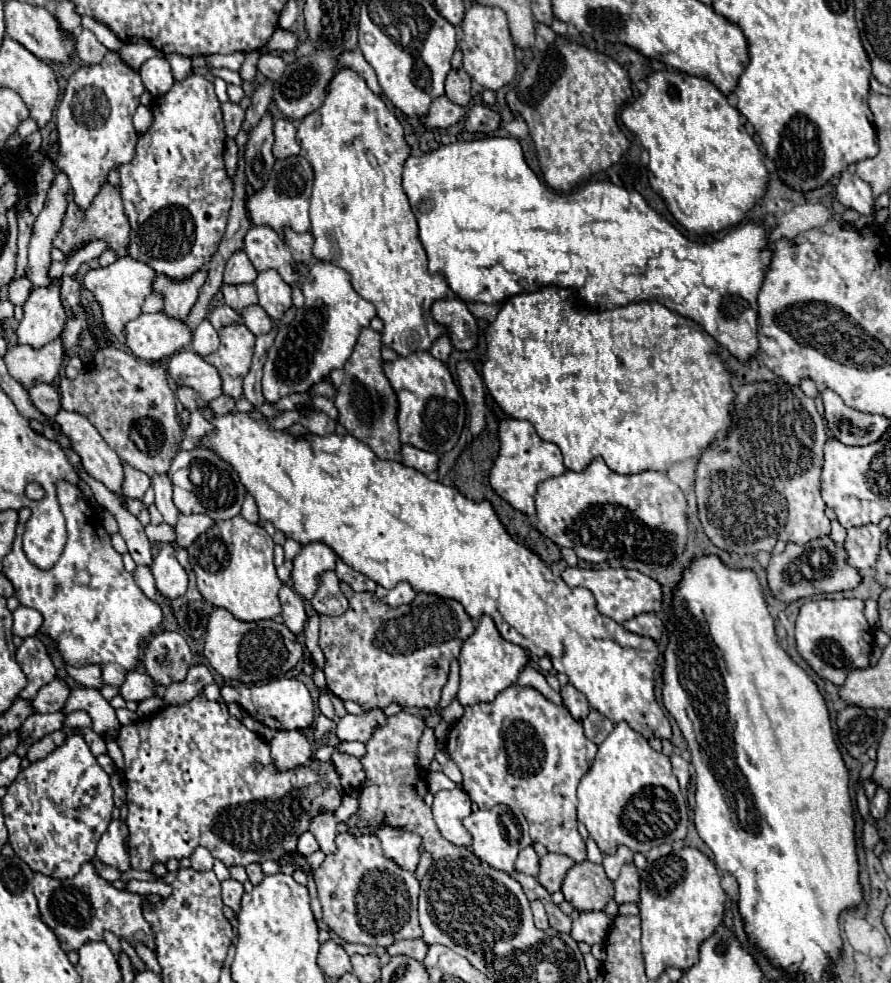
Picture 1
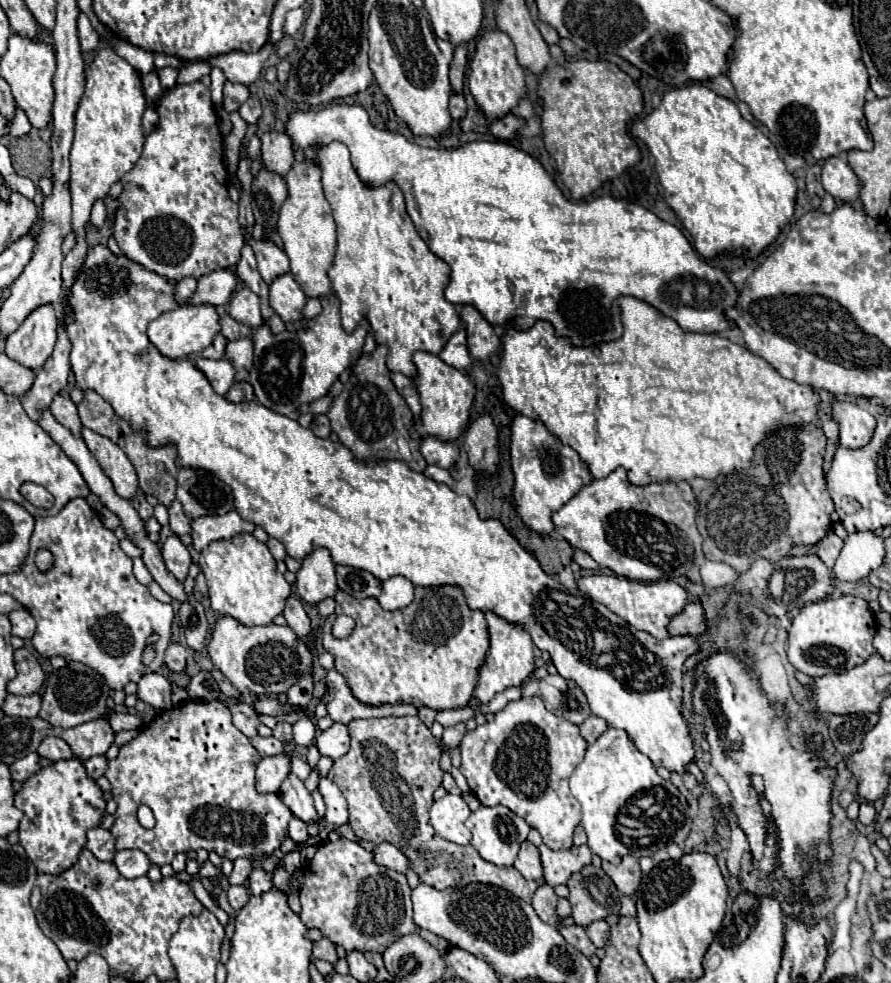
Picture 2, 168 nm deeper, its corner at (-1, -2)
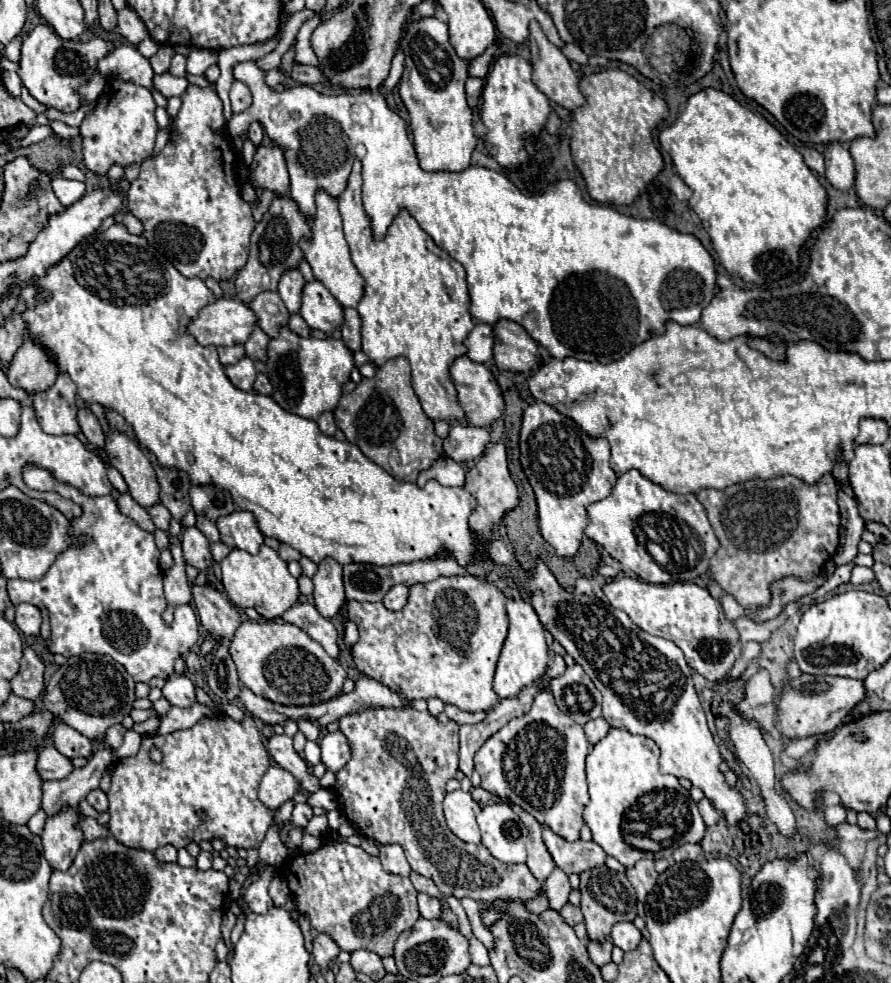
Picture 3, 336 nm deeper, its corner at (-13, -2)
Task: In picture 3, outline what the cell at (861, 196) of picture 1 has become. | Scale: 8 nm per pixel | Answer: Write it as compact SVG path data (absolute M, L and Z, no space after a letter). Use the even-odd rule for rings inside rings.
M830 144L824 152L826 178L838 190L850 190L856 182L856 166L842 144Z

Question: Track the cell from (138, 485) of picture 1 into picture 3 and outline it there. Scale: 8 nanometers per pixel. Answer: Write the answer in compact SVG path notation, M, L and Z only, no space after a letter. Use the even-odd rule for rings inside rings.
M154 504L148 508L148 514L152 516L152 522L156 524L156 528L160 530L168 530L168 522L170 522L170 512L168 508L164 508L164 504Z

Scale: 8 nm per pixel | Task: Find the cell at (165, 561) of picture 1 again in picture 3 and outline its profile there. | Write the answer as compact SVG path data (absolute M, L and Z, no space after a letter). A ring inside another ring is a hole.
M186 528L182 532L182 552L188 566L206 570L212 564L212 554L208 550L208 540L198 528Z

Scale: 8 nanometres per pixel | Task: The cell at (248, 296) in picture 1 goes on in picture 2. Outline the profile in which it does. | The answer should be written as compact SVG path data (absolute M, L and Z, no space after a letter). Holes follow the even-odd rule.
M248 288L234 292L234 296L230 300L230 316L234 320L238 320L240 324L246 324L250 328L258 328L262 324L260 298Z

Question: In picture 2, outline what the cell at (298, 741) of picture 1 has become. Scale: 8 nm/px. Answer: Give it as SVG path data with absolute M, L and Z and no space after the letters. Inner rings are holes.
M280 754L262 758L256 768L256 790L260 794L276 794L288 772L290 772L290 756Z

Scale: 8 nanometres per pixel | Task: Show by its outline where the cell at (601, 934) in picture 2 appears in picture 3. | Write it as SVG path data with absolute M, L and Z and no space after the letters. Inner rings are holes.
M620 922L620 924L614 924L610 938L612 938L614 946L622 948L624 952L630 952L640 944L642 934L638 932L638 928L632 922Z

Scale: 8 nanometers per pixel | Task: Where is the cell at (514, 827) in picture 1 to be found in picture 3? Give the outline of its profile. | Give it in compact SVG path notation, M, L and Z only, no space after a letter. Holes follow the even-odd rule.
M488 804L478 816L482 844L500 862L526 862L528 830L508 804Z

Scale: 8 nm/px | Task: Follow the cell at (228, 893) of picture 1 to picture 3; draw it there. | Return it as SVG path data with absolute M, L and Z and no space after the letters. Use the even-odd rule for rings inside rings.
M268 866L268 870L248 886L248 890L244 892L244 900L250 906L252 912L256 914L264 914L270 908L270 896L268 896L268 884L274 876L274 868Z

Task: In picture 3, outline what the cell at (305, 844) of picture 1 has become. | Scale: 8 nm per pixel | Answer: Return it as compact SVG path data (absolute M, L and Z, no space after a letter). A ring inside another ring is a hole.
M296 804L292 810L292 824L296 828L306 828L306 824L310 822L312 816L314 814L312 814L312 808L308 804Z

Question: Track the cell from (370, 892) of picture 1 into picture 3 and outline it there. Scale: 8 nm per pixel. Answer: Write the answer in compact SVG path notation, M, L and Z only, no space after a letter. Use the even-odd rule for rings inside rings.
M326 838L320 850L296 854L288 862L288 886L300 914L306 914L312 928L330 934L346 952L370 950L378 956L392 956L400 932L406 932L420 918L416 888L410 878L384 872L380 858L366 854L348 842Z

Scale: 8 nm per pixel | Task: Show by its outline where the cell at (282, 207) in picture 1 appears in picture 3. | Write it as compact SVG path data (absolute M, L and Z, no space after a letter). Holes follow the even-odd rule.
M324 190L316 192L316 214L310 222L310 230L312 230L310 238L304 238L300 242L300 248L304 252L304 258L308 260L308 264L314 270L314 278L320 280L330 290L330 294L338 300L340 306L344 306L344 308L356 306L364 294L364 280L350 260L348 242L342 232L342 216L338 212L336 198L326 194Z

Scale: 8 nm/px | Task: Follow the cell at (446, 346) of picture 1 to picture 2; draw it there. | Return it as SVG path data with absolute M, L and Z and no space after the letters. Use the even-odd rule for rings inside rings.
M458 330L446 344L446 348L438 354L446 364L458 368L458 370L470 370L472 366L472 358L468 352L468 344L466 344L466 330Z

